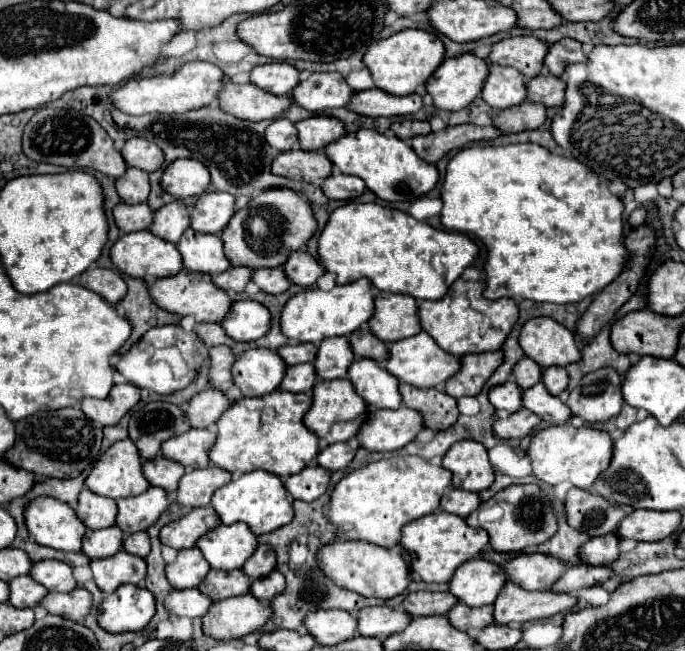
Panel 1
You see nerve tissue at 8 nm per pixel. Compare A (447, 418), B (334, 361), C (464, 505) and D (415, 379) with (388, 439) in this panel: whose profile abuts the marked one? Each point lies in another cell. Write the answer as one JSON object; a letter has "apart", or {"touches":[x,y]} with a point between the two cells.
{"A":{"touches":[417,412]},"B":"apart","C":"apart","D":"apart"}

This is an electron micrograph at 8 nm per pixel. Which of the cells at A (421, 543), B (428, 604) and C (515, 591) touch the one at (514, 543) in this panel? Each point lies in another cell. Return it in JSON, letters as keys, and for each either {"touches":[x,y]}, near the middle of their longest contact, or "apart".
{"A":{"touches":[481,528]},"B":"apart","C":"apart"}

